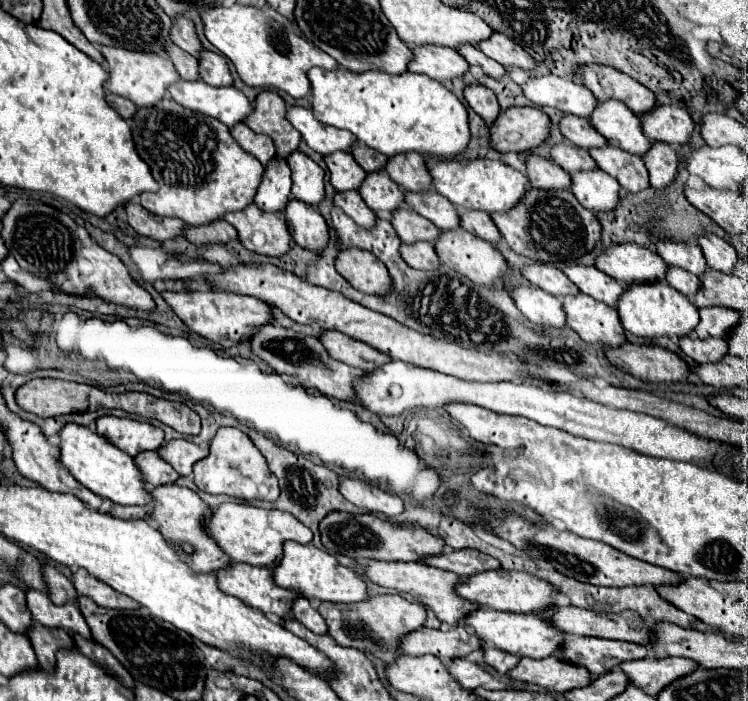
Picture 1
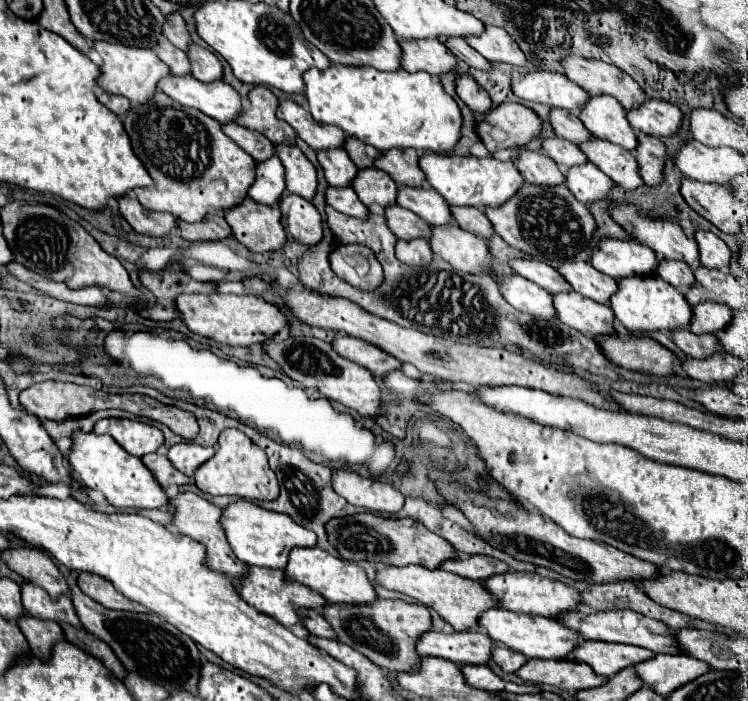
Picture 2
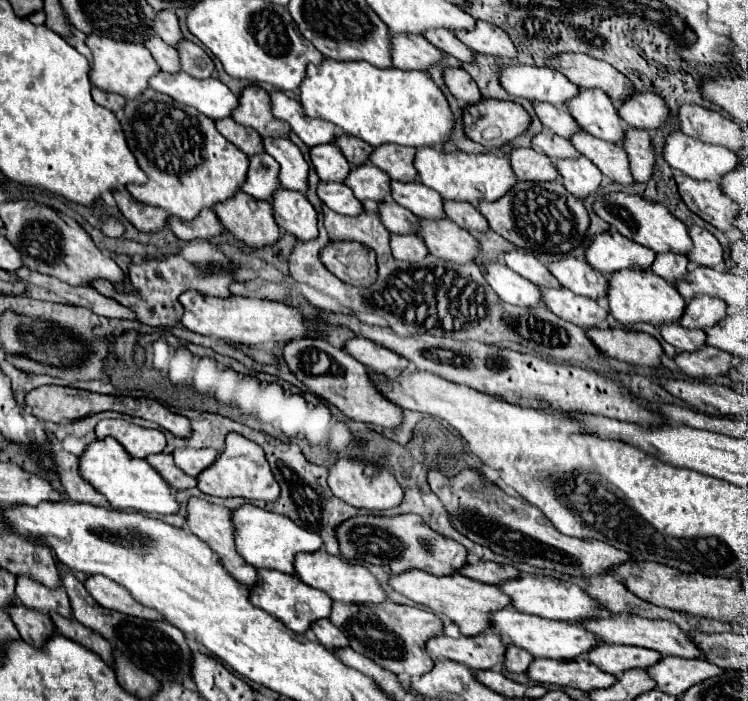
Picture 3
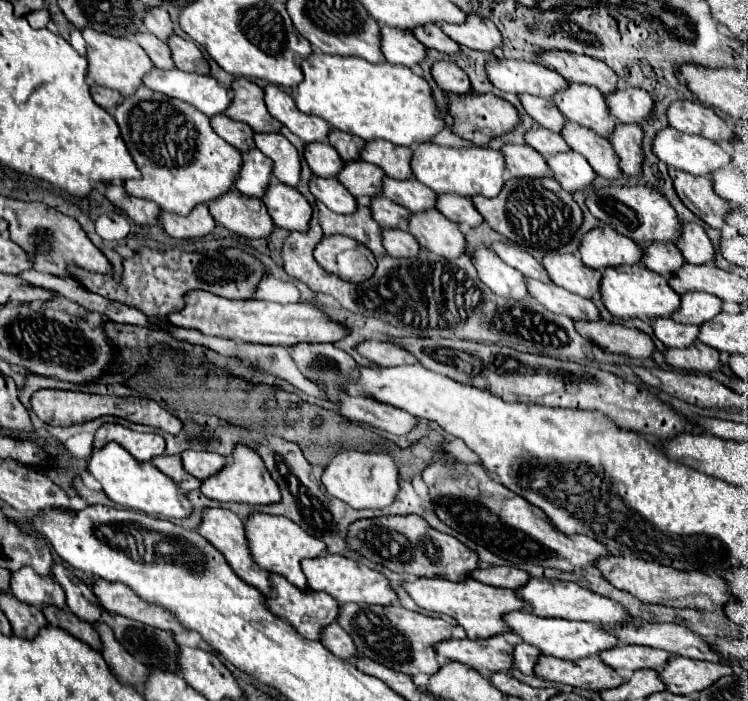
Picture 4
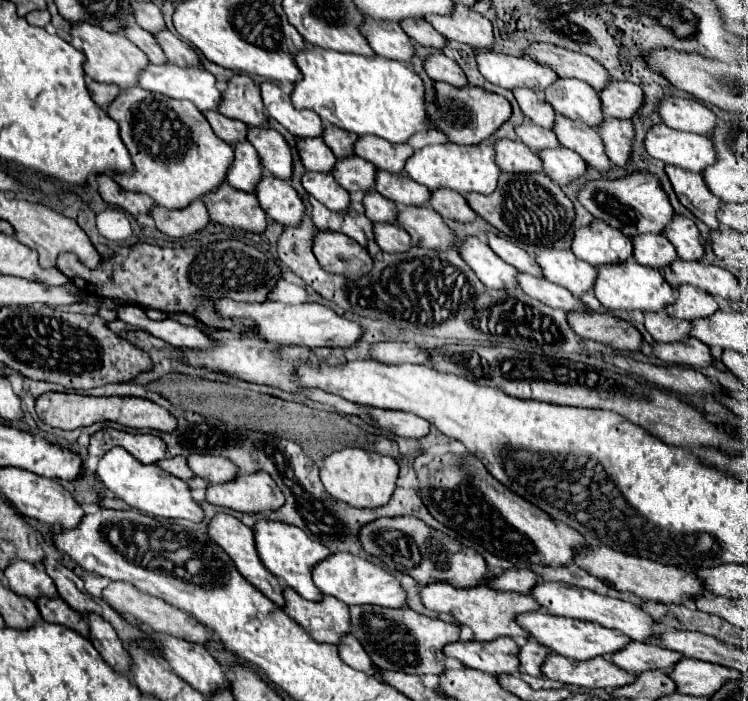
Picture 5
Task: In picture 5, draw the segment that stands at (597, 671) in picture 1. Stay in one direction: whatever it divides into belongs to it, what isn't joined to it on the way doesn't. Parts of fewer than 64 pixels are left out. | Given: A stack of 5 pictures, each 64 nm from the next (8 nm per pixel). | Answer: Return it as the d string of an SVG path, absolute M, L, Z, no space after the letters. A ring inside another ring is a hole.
M630 642L624 650L616 652L610 656L610 660L628 670L634 672L636 676L646 670L662 670L670 672L676 662L682 660L680 652L656 646L656 644L640 644L640 642Z

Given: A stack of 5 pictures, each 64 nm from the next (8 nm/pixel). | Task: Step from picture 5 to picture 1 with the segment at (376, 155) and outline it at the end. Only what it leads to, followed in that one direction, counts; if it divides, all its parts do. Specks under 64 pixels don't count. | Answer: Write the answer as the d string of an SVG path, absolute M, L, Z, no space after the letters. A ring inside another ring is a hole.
M406 152L404 156L390 156L384 170L402 190L426 192L432 188L432 176L428 174L426 160L418 152Z

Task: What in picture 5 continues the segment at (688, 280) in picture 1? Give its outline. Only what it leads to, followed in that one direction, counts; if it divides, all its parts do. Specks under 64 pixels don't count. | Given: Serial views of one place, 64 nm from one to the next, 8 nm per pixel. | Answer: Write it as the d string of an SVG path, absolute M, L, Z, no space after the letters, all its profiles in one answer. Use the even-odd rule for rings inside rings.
M644 234L644 236L634 236L632 238L632 246L634 246L634 260L638 264L650 266L650 268L664 268L670 262L676 260L676 250L672 248L672 244L660 234Z

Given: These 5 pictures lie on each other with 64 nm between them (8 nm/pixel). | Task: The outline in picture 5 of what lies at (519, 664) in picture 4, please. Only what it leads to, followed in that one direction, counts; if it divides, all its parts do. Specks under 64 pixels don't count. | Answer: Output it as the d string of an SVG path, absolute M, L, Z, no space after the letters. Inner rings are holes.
M528 640L522 648L520 648L520 670L530 674L530 676L542 676L542 664L548 656L548 648L544 648L544 644L536 644L534 640Z

